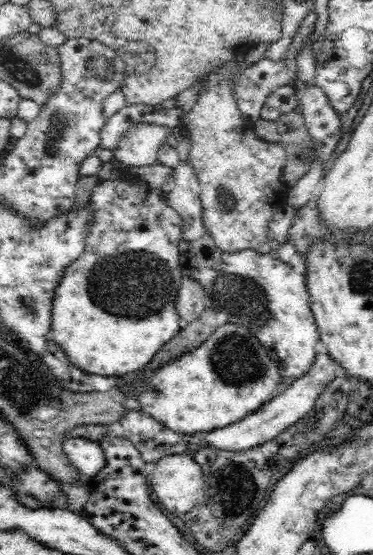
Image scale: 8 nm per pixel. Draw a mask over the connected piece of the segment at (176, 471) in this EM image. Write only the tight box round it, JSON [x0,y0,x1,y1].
[149,455,205,513]

